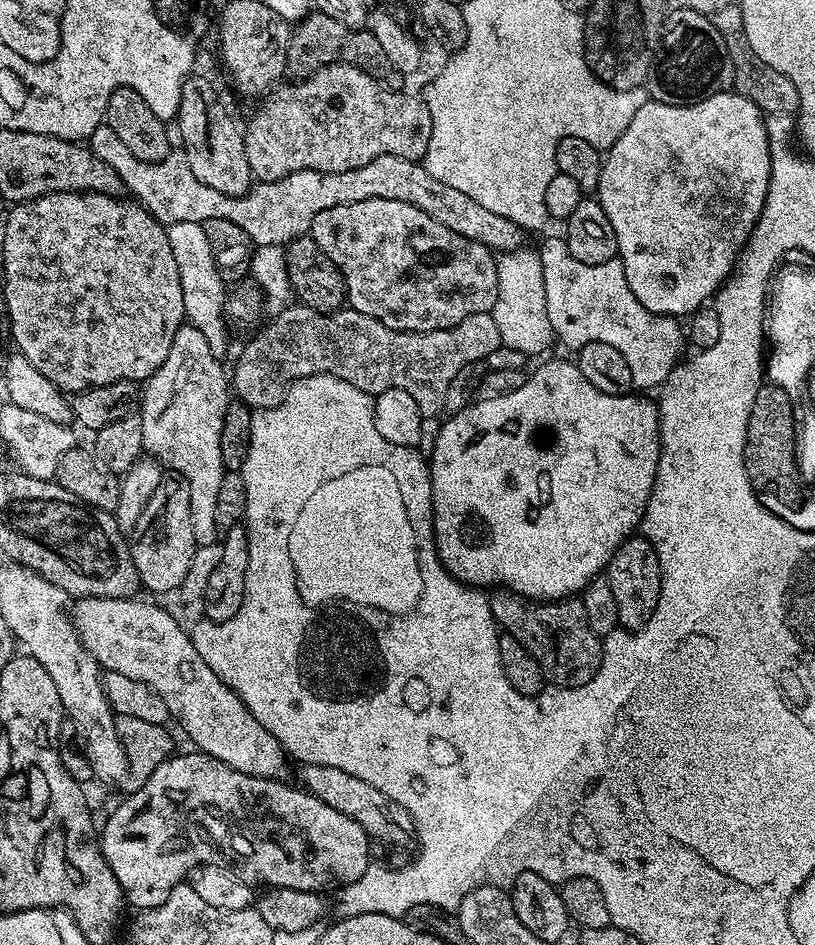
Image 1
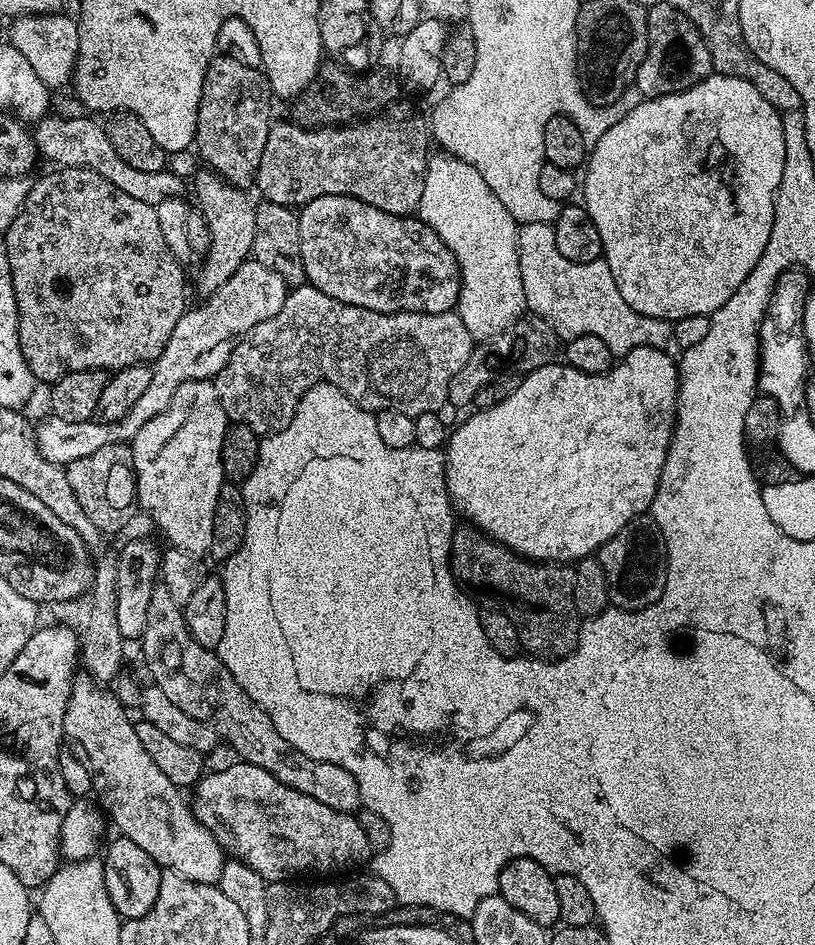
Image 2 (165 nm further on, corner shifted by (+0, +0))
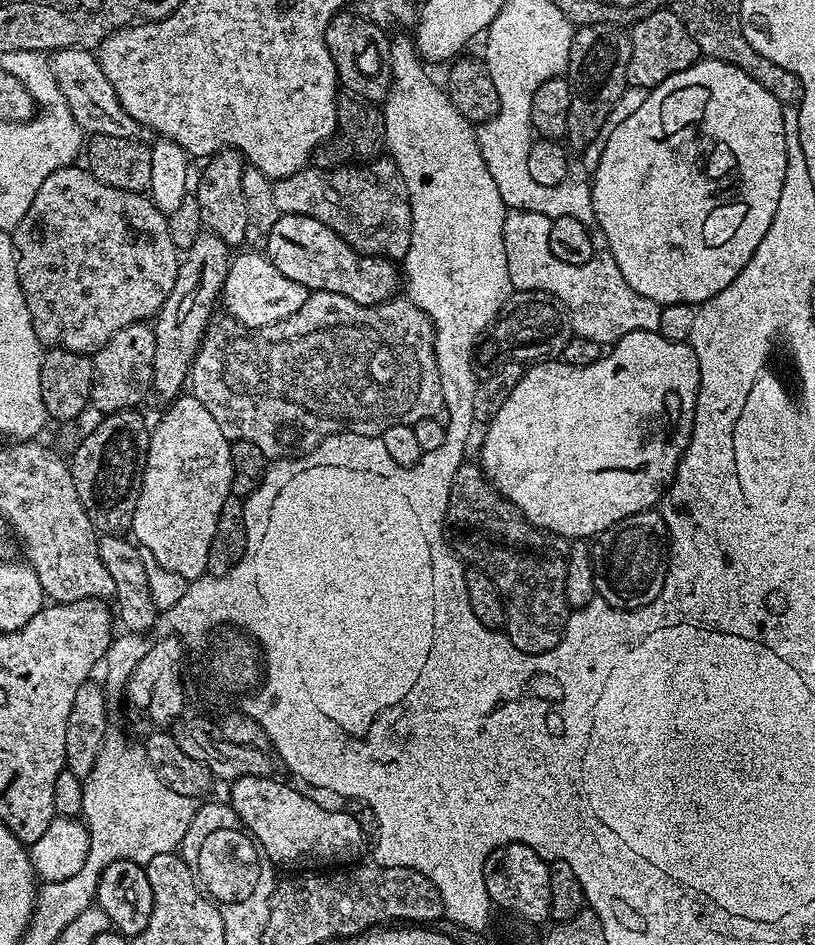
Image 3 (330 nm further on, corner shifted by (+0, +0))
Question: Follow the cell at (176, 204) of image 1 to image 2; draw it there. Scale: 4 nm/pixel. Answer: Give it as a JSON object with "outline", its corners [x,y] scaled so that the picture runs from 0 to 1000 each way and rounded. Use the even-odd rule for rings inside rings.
{"outline":[[[60,121],[52,127],[43,128],[42,147],[44,158],[50,166],[65,169],[65,175],[80,178],[104,178],[115,180],[115,184],[125,184],[130,193],[140,193],[145,201],[160,205],[160,210],[169,210],[169,214],[179,214],[188,218],[198,216],[204,210],[213,210],[225,204],[226,195],[210,180],[180,182],[164,180],[164,176],[155,176],[150,167],[140,159],[133,145],[131,134],[123,131],[121,126],[103,123],[67,123]],[[104,123],[104,124],[103,124]],[[113,126],[113,127],[107,127]]]}

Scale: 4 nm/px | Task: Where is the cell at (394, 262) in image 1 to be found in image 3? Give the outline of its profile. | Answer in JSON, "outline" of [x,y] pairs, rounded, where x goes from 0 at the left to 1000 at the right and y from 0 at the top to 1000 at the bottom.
{"outline":[[[346,226],[341,230],[329,249],[326,270],[330,277],[341,281],[346,290],[351,290],[351,294],[371,298],[371,303],[384,309],[420,311],[420,315],[429,315],[440,322],[467,322],[482,316],[490,310],[486,308],[490,305],[492,308],[493,305],[493,288],[482,276],[474,275],[470,271],[450,271],[448,267],[434,265],[434,260],[429,260],[416,248],[405,243],[405,239],[371,226]]]}

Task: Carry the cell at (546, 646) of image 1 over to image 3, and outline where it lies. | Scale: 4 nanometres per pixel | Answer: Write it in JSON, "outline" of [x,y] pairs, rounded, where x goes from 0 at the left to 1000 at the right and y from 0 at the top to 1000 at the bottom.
{"outline":[[[572,489],[562,493],[557,510],[552,514],[552,531],[547,540],[547,571],[553,583],[563,588],[571,598],[588,601],[596,606],[611,622],[618,638],[623,678],[645,692],[665,692],[683,686],[692,675],[692,663],[697,657],[698,642],[694,637],[694,599],[697,594],[691,583],[686,584],[677,575],[676,566],[669,565],[655,556],[599,509],[588,490]]]}

